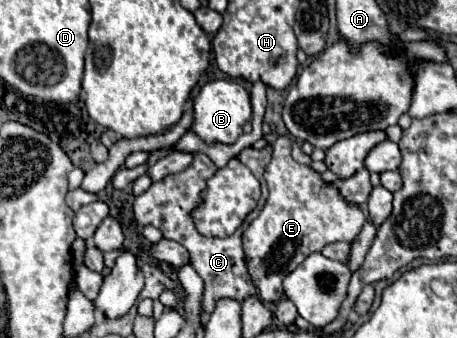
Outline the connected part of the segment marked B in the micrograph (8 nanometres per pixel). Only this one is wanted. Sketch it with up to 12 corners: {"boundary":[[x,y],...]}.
{"boundary":[[214,80],[194,100],[204,142],[232,144],[252,118],[240,82]]}

